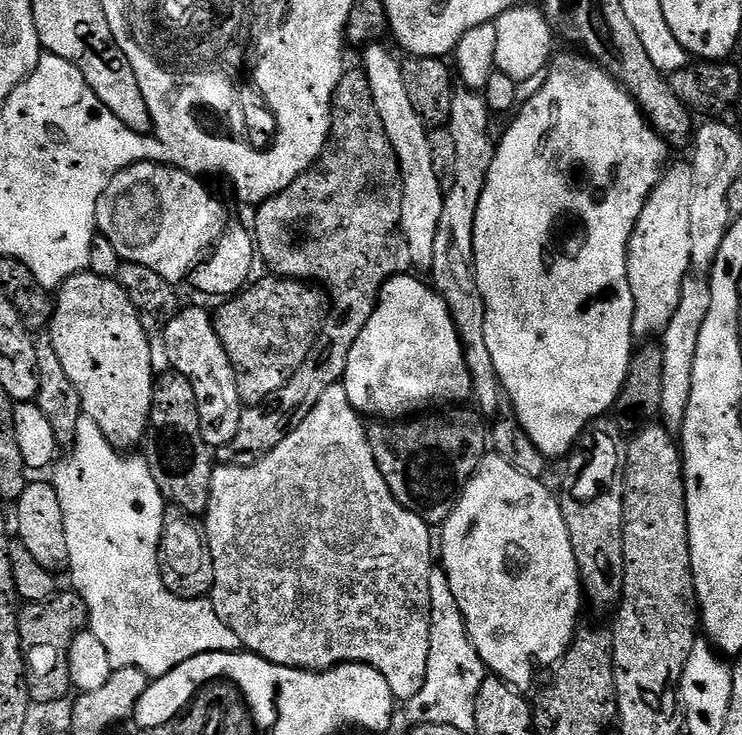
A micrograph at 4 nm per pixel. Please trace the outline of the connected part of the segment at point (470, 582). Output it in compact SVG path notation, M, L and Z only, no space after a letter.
M495 454L485 455L484 461L478 466L478 470L470 478L470 482L464 487L464 493L454 506L450 518L445 520L442 531L438 536L438 556L442 561L444 573L448 575L450 590L454 590L454 598L458 601L458 610L462 610L462 618L466 622L468 637L472 639L472 645L478 650L480 661L491 675L499 676L509 686L517 692L527 693L527 688L531 686L532 679L536 676L536 668L543 664L559 665L564 655L568 653L568 647L572 645L578 631L576 619L580 616L580 600L582 604L582 589L580 587L580 571L578 562L574 558L574 546L570 546L570 530L566 526L566 518L562 518L560 501L555 491L551 492L547 488L544 480L526 478L519 470L514 470L510 462L506 462L501 456Z

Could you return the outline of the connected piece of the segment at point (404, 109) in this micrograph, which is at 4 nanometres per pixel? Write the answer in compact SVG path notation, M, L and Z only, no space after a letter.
M377 42L363 49L362 70L370 82L370 94L374 98L374 110L378 110L378 118L382 118L382 130L386 130L386 138L390 138L390 146L394 146L400 163L400 173L404 179L402 182L402 230L410 246L412 268L428 270L434 262L434 238L438 235L438 222L442 219L444 191L434 175L434 162L430 158L430 142L428 141L429 129L424 119L418 114L418 110L414 110L414 102L410 102L401 61L399 59L396 61L383 48L384 46L383 43Z

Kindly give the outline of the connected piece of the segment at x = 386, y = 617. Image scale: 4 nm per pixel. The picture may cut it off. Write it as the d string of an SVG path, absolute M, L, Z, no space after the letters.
M343 383L330 386L318 406L306 414L306 418L270 454L255 462L225 464L213 467L210 482L210 502L202 520L208 537L208 549L214 562L214 582L210 599L218 618L238 634L241 649L253 652L264 660L287 668L304 668L307 672L325 672L339 664L368 664L386 682L390 682L392 697L398 702L407 702L422 690L426 682L426 666L430 662L430 574L434 567L434 532L418 514L406 510L390 494L382 470L374 462L365 421L359 412L350 406Z

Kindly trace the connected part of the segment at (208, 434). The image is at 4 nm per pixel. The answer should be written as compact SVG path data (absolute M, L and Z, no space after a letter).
M188 308L177 311L173 320L165 326L164 352L171 367L185 376L194 386L194 398L198 398L198 418L202 438L209 448L227 448L234 434L238 434L238 422L242 405L238 394L236 367L230 362L224 343L218 338L213 317L204 308Z

